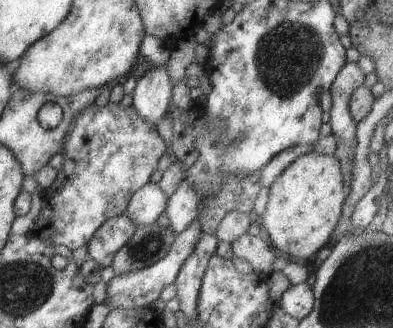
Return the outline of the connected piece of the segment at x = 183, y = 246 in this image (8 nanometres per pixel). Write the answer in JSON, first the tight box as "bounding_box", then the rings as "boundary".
{"bounding_box":[102,217,201,309],"boundary":[[[198,217],[195,218],[182,232],[175,234],[173,243],[170,245],[169,251],[165,257],[159,259],[158,262],[152,263],[143,269],[127,272],[124,274],[115,274],[107,284],[105,297],[102,301],[109,309],[111,308],[136,308],[139,306],[149,306],[153,300],[157,300],[161,290],[169,283],[174,283],[177,272],[183,263],[183,260],[191,253],[195,240],[201,233],[198,223]]]}

